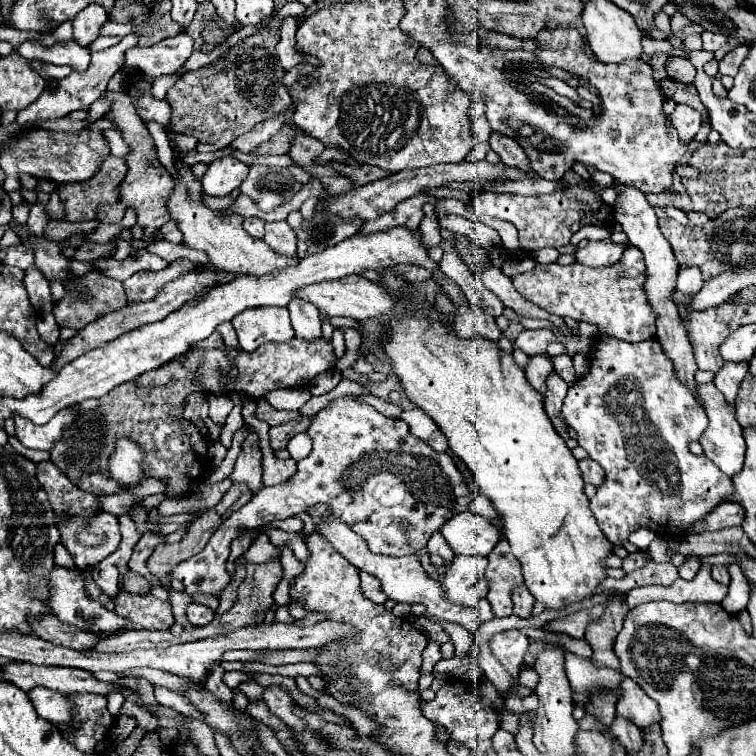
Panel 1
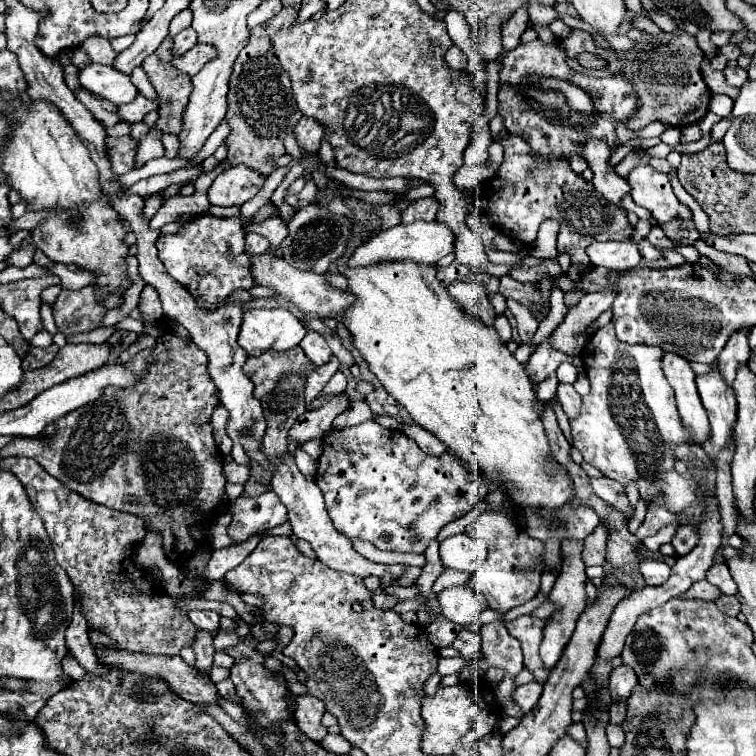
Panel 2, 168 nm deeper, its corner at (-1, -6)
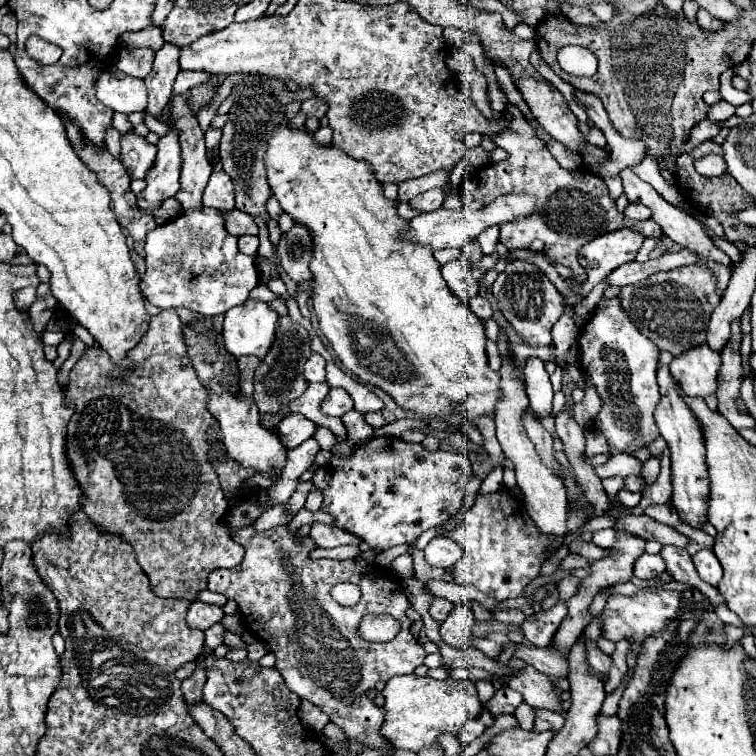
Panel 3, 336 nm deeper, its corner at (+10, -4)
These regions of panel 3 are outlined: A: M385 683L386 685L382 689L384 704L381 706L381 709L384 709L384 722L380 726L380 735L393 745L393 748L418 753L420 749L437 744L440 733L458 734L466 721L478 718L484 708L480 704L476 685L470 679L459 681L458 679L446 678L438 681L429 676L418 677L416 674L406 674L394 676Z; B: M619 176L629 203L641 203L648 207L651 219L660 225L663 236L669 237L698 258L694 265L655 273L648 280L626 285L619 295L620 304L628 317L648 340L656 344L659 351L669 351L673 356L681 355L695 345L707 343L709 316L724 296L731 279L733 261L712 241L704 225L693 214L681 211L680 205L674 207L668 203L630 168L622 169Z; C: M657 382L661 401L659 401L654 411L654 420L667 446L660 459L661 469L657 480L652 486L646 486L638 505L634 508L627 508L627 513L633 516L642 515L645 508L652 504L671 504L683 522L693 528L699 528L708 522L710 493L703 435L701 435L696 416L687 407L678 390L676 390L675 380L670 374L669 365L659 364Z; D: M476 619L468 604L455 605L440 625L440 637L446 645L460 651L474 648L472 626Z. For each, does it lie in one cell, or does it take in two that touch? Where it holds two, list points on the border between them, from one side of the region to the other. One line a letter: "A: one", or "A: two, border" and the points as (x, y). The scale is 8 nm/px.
A: one
B: two, border (695, 263), (711, 273), (715, 281), (715, 289), (720, 298)
C: two, border (668, 445), (671, 465), (670, 482), (673, 489), (670, 499), (671, 503)
D: one

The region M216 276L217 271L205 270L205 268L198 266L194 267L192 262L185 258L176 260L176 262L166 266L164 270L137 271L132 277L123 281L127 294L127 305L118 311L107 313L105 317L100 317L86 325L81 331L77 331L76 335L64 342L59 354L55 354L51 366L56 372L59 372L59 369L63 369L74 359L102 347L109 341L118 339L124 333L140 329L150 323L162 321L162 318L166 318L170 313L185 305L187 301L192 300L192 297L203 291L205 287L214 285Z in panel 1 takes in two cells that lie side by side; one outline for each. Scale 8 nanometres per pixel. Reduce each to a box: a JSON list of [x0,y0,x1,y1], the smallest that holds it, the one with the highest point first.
[[123,258,194,304],[51,266,217,372]]

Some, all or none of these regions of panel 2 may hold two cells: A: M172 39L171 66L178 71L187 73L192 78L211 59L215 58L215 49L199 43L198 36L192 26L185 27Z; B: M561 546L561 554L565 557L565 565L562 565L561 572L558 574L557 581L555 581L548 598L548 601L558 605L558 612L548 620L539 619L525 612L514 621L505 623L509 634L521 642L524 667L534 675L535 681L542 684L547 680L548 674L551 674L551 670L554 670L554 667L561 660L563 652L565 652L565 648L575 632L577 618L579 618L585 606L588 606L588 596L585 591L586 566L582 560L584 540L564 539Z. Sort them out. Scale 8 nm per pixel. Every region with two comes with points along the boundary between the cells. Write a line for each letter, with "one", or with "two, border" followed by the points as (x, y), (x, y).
A: two, border (198, 42), (184, 53), (172, 55)
B: two, border (548, 620), (542, 631), (542, 640), (539, 648), (539, 656), (543, 669), (547, 674)

